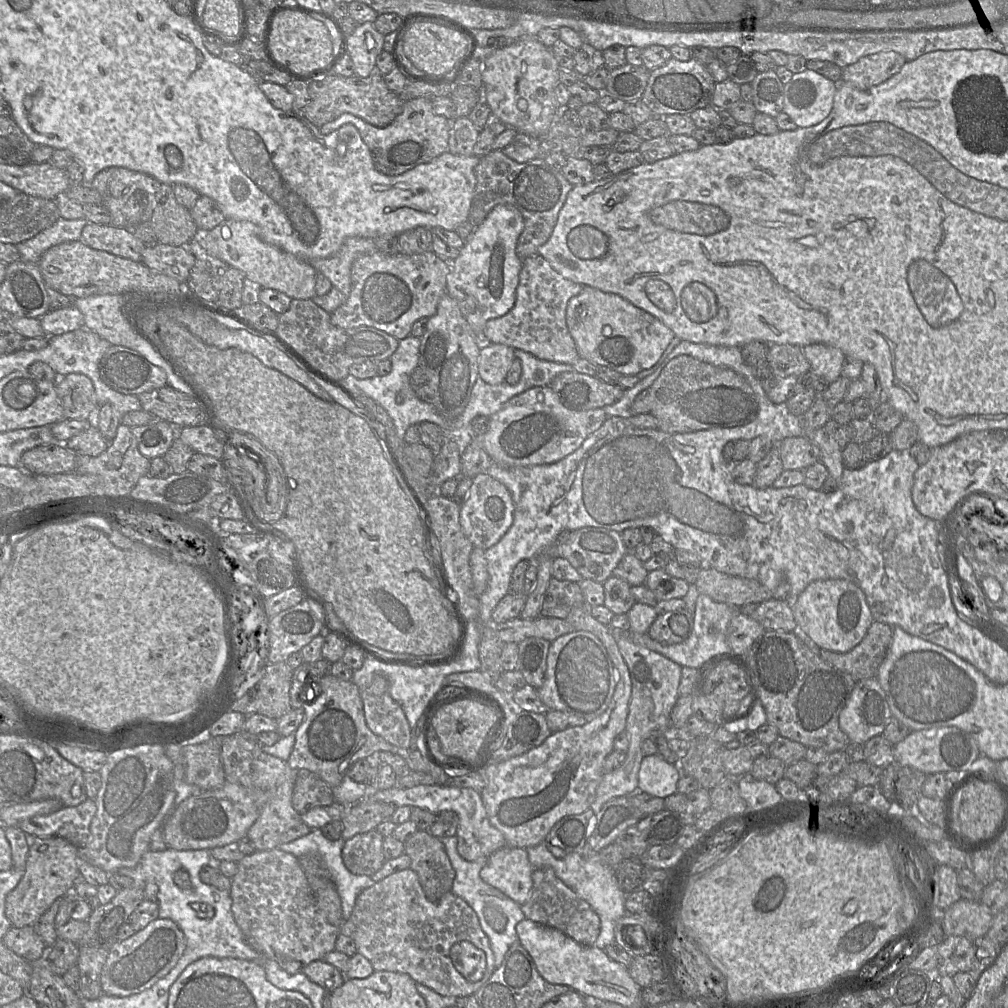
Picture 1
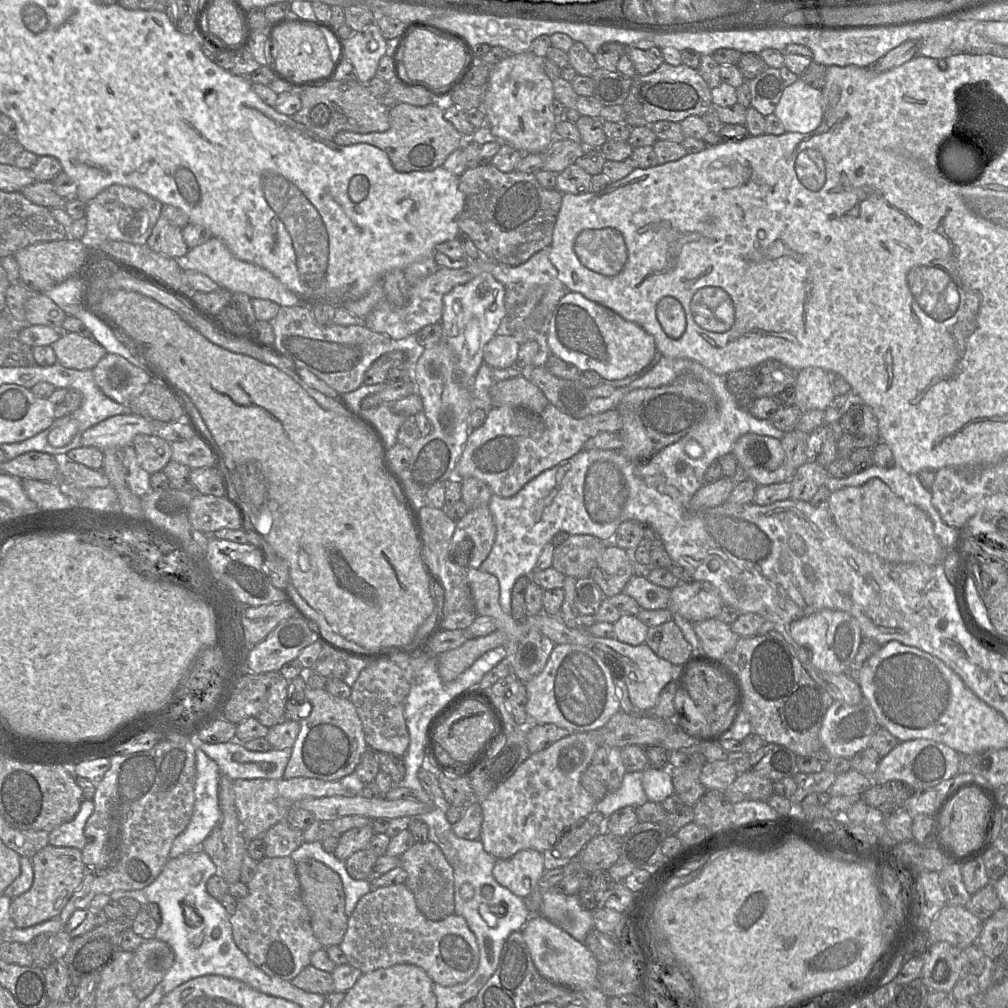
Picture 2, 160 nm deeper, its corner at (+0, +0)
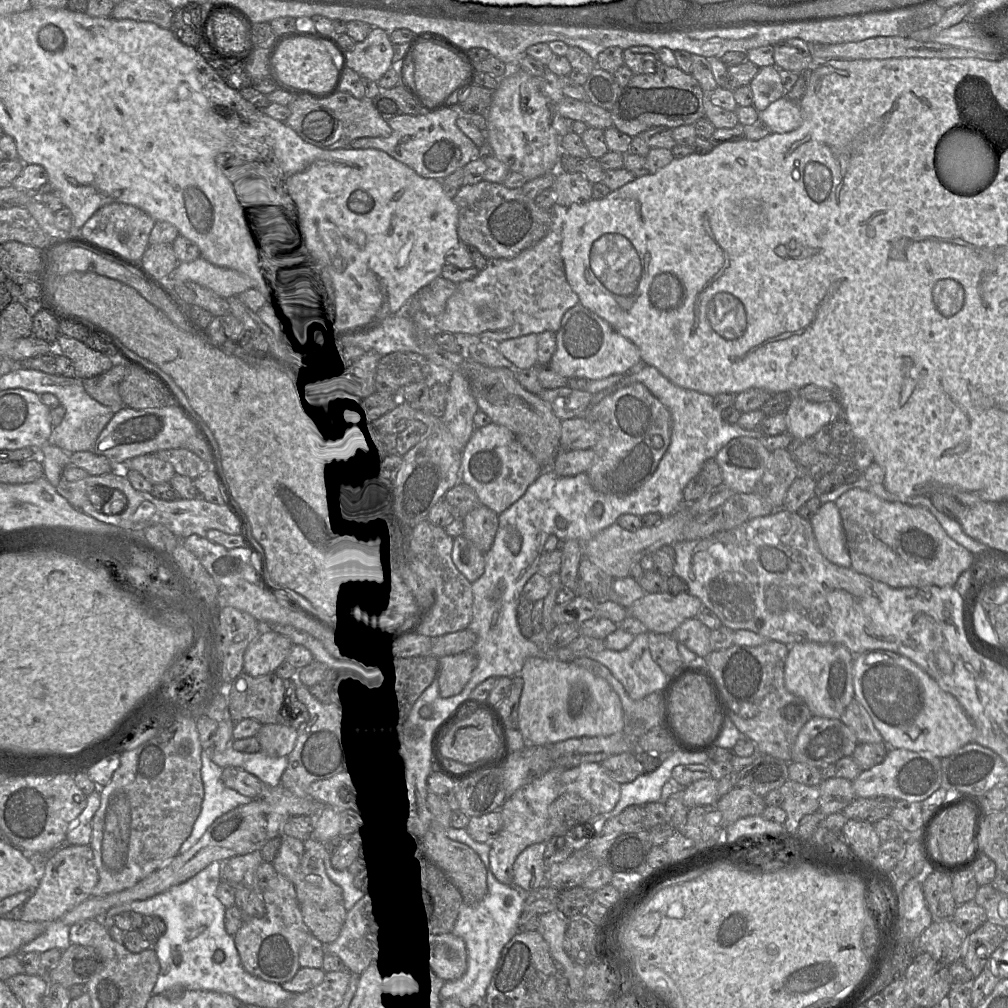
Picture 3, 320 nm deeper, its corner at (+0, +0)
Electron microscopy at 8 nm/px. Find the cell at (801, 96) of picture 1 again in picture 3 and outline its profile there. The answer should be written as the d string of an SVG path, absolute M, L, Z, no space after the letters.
M783 96L759 112L760 120L772 133L786 133L797 129L802 123L799 103Z

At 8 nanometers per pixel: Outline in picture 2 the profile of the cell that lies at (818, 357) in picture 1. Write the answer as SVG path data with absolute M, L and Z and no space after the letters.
M819 367L800 370L793 384L795 405L802 411L825 411L834 398L832 374Z

